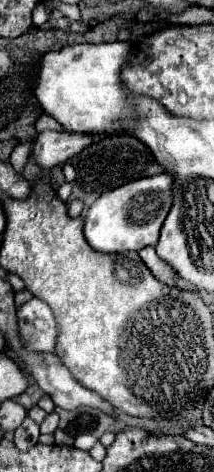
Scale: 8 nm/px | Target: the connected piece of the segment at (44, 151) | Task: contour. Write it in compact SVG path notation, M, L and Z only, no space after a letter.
M41 132L33 142L33 156L41 168L53 168L69 162L81 148L93 144L93 140L101 140L105 134L83 134L83 132Z

